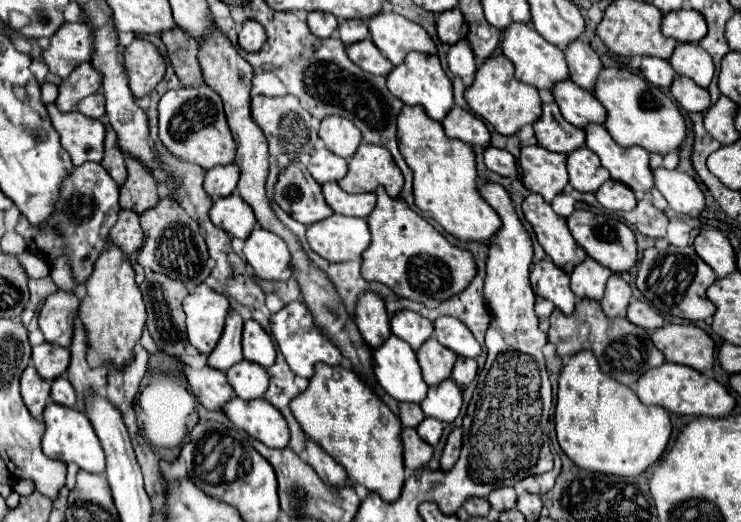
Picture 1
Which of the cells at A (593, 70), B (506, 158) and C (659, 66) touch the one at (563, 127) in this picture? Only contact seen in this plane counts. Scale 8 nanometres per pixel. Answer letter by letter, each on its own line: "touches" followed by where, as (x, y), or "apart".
A: apart
B: apart
C: apart

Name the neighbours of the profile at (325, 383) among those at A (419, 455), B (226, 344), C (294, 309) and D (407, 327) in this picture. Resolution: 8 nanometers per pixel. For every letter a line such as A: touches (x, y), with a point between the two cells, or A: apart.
A: touches (402, 446)
B: apart
C: touches (325, 363)
D: apart

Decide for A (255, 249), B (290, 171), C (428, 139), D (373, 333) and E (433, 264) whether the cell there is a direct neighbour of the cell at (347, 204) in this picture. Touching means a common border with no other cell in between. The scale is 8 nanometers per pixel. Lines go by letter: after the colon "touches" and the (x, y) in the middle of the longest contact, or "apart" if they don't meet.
A: apart
B: touches (325, 200)
C: apart
D: apart
E: touches (375, 204)

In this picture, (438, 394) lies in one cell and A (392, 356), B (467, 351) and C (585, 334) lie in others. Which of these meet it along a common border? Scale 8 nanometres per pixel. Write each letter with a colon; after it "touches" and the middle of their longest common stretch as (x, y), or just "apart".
A: touches (425, 396)
B: apart
C: apart

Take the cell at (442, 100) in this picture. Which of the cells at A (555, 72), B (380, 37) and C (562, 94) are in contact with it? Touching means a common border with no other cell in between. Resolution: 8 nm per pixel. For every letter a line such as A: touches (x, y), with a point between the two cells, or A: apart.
A: apart
B: touches (415, 51)
C: apart

